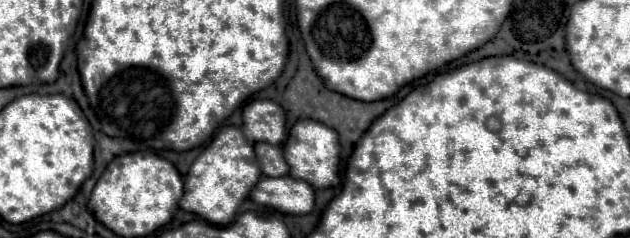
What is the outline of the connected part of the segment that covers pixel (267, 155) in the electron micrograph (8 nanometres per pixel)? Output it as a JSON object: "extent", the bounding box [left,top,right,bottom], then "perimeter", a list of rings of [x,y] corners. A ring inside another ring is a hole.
{"extent":[255,143,289,177],"perimeter":[[[255,143],[255,155],[264,176],[280,177],[289,173],[287,161],[283,159],[283,151],[279,145]]]}

